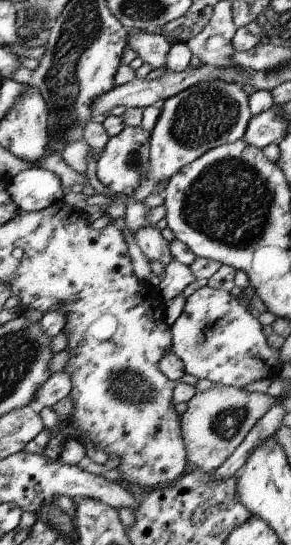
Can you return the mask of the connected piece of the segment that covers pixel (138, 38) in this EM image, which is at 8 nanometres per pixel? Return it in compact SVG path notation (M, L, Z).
M128 30L126 45L130 56L137 56L143 63L149 63L152 69L166 67L166 57L171 44L163 34L145 30Z

